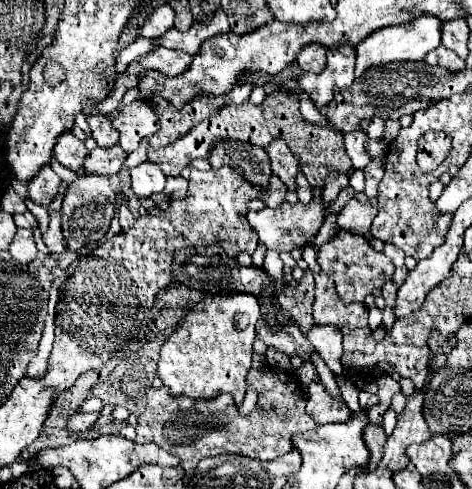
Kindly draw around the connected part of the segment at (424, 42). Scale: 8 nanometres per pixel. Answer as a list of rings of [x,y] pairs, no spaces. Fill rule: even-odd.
[[[419,16],[417,20],[403,24],[403,26],[387,26],[383,30],[373,32],[371,36],[367,36],[363,42],[359,42],[355,46],[355,80],[359,80],[363,76],[363,72],[369,66],[377,66],[377,64],[387,64],[387,62],[397,61],[422,61],[427,52],[435,50],[441,44],[441,20],[431,18],[431,16]]]

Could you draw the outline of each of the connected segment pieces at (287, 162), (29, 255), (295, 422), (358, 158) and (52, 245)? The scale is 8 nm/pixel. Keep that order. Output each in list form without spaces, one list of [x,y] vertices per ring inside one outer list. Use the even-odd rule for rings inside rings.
[[[273,140],[271,146],[267,148],[269,160],[271,160],[271,170],[275,176],[279,176],[289,190],[297,190],[297,172],[299,172],[299,164],[295,160],[295,156],[291,154],[291,150],[287,148],[287,144],[283,140]]]
[[[19,228],[13,242],[11,242],[11,246],[9,246],[9,252],[21,264],[33,262],[37,258],[37,246],[35,246],[33,232],[25,230],[25,228]]]
[[[251,368],[246,376],[248,385],[255,386],[259,392],[259,400],[251,416],[241,416],[231,402],[229,396],[215,398],[211,402],[191,402],[191,398],[185,400],[173,400],[169,396],[169,390],[165,386],[159,388],[159,408],[147,410],[138,418],[135,443],[137,445],[157,444],[159,448],[167,450],[173,456],[181,458],[181,466],[185,472],[193,472],[199,460],[207,456],[217,454],[245,454],[251,458],[261,458],[263,462],[269,462],[277,456],[287,454],[293,448],[293,436],[299,432],[315,430],[315,420],[305,412],[303,406],[303,392],[299,384],[295,382],[295,376],[277,372],[275,368],[263,368],[255,370]],[[203,420],[203,426],[199,426]]]
[[[345,132],[343,134],[343,140],[345,140],[345,150],[353,162],[355,168],[365,168],[369,164],[369,154],[365,152],[365,140],[367,136],[359,136],[355,132]]]
[[[61,210],[51,214],[49,220],[49,230],[43,234],[43,242],[51,252],[63,252],[65,250],[65,240],[63,240],[63,230],[61,230]]]

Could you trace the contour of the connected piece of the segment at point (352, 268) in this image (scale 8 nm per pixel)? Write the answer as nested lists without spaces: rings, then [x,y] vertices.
[[[339,230],[333,240],[325,242],[317,252],[317,262],[321,270],[335,280],[337,294],[343,302],[363,302],[367,294],[375,288],[381,288],[388,280],[392,279],[395,271],[391,259],[383,252],[375,252],[369,242],[353,232]]]

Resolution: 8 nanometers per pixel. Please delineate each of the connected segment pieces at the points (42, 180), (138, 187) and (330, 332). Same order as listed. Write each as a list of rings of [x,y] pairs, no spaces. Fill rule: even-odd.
[[[43,166],[43,170],[29,182],[27,190],[29,190],[29,198],[39,204],[39,206],[49,206],[55,196],[57,196],[57,188],[59,188],[59,176],[51,170],[51,166]]]
[[[147,160],[147,162],[131,168],[129,174],[131,174],[133,190],[139,198],[149,198],[157,192],[163,192],[163,188],[165,188],[165,176],[159,170],[159,166],[155,166],[155,162]]]
[[[313,326],[307,334],[311,340],[313,348],[319,352],[319,356],[325,360],[329,370],[333,374],[341,374],[341,356],[343,356],[343,346],[341,346],[341,334],[337,326]]]

